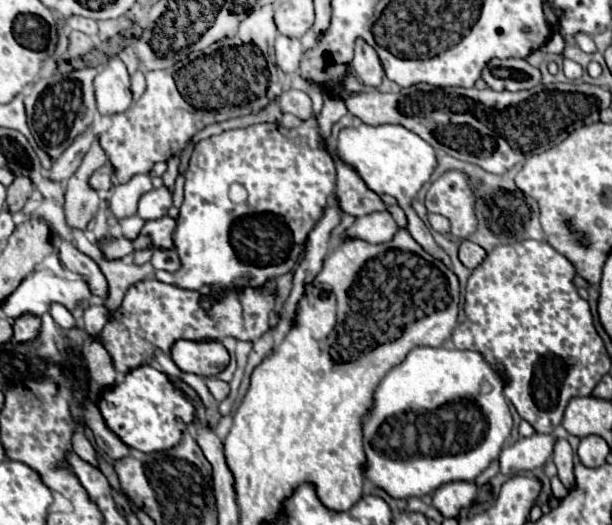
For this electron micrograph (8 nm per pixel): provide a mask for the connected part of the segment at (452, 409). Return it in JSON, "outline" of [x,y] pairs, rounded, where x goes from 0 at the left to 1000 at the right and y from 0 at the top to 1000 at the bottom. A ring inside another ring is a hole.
{"outline":[[[722,659],[673,663],[660,690],[627,716],[614,739],[608,785],[595,800],[598,910],[631,933],[641,949],[696,945],[732,918],[771,918],[814,872],[824,838],[837,823],[837,789],[820,747],[824,724],[817,712],[820,709],[807,705],[804,693],[775,667],[729,667]],[[791,724],[801,724],[807,735],[801,750],[784,743]]]}

